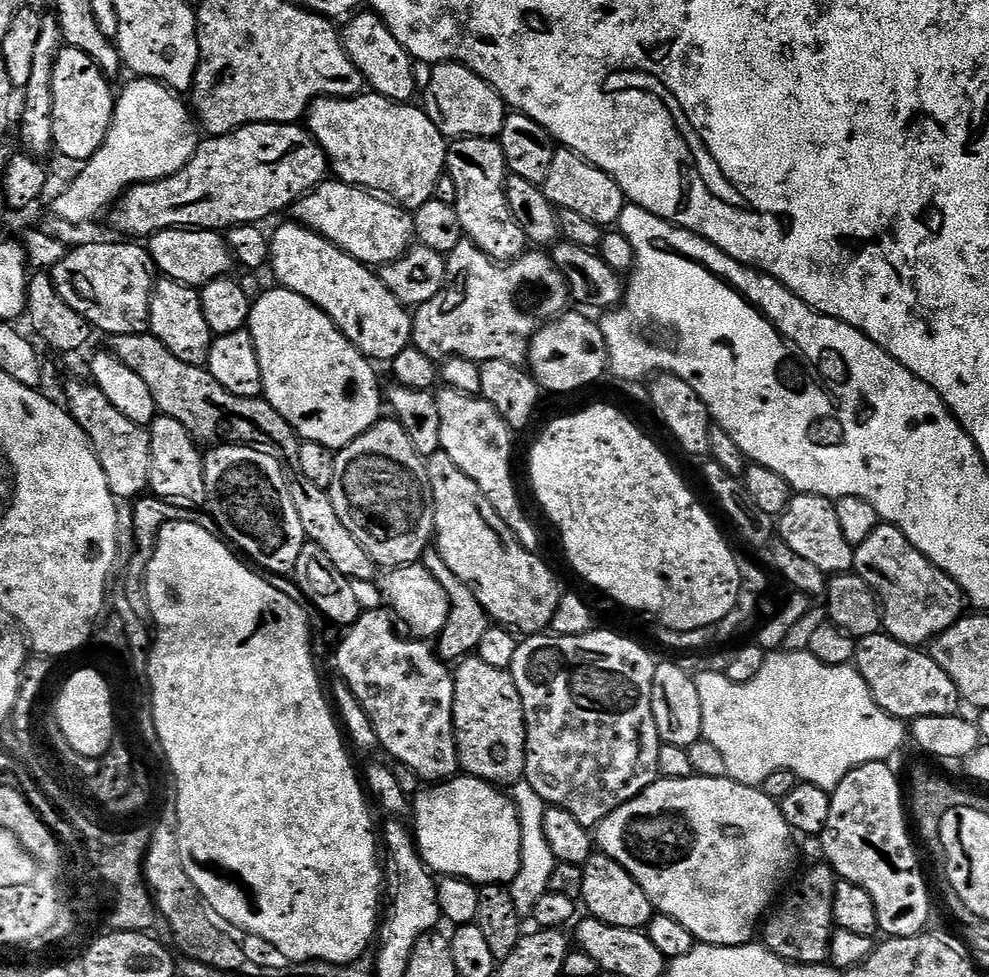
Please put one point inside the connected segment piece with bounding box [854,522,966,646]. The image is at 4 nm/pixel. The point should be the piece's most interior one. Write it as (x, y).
(918, 601)

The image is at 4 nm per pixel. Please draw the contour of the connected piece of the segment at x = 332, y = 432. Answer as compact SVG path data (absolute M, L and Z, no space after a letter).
M273 286L269 292L268 289L261 291L260 295L254 300L252 312L248 316L246 327L252 333L252 341L258 354L258 366L262 370L263 399L267 400L270 406L274 406L274 410L278 410L278 414L282 414L282 418L286 418L286 422L290 422L290 426L296 431L296 435L300 437L301 441L318 442L327 448L339 450L345 448L350 442L354 442L354 438L358 438L366 430L373 428L376 425L376 421L381 419L380 404L382 408L382 388L380 392L380 384L376 381L376 372L372 369L375 367L370 363L367 356L363 356L337 330L334 321L322 309L317 308L315 304L311 304L305 296L299 296L298 293L291 292L289 288L281 288L279 286Z

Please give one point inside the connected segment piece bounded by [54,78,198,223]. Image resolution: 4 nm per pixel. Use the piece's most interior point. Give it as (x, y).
(153, 134)

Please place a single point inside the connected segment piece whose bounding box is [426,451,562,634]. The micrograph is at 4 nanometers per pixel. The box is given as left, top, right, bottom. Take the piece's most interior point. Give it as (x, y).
(517, 589)

